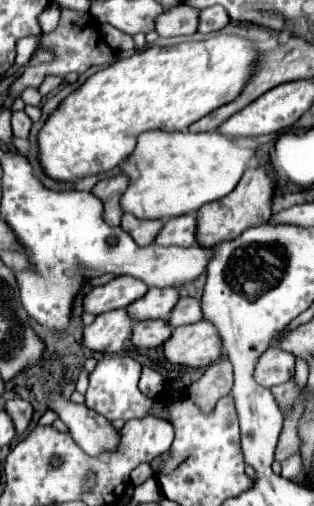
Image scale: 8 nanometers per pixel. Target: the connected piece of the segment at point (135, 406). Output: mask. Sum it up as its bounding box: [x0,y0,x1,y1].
[85,357,153,421]

